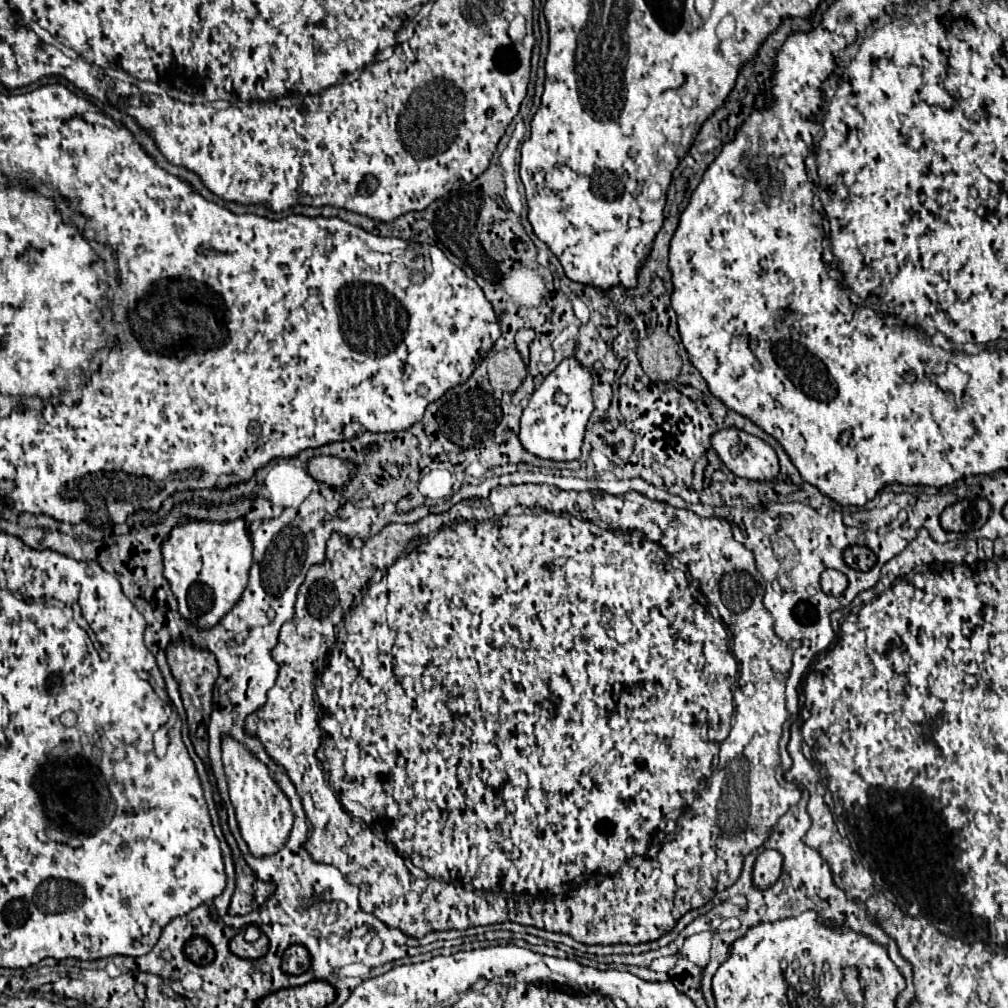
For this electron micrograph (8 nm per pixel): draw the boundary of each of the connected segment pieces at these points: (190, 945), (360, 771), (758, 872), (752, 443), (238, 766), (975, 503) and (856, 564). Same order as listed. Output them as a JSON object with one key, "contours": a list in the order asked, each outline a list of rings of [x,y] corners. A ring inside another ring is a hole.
{"contours":[[[[192,938],[184,946],[184,954],[188,960],[192,960],[198,966],[208,966],[214,962],[214,948],[204,938]]],[[[522,484],[522,486],[508,486],[508,488],[504,488],[504,486],[498,486],[498,488],[494,488],[494,490],[492,490],[492,492],[490,492],[490,496],[488,496],[488,498],[484,498],[484,500],[482,500],[482,498],[472,498],[472,500],[462,500],[462,502],[460,502],[460,504],[456,504],[456,506],[452,506],[452,508],[450,508],[450,510],[448,510],[448,512],[442,512],[442,514],[440,514],[440,516],[428,516],[428,518],[424,518],[424,520],[420,520],[420,522],[416,522],[416,524],[412,524],[412,526],[406,526],[406,524],[388,524],[388,526],[386,526],[386,528],[384,528],[384,530],[382,530],[382,532],[380,532],[380,534],[376,534],[376,536],[372,536],[372,538],[368,538],[368,540],[366,540],[366,542],[364,542],[364,546],[362,546],[362,550],[354,550],[354,548],[352,548],[352,546],[350,546],[350,544],[348,544],[348,542],[342,542],[342,538],[340,538],[340,536],[338,536],[338,534],[332,534],[332,538],[330,538],[330,540],[328,540],[328,548],[326,548],[326,560],[324,560],[324,564],[320,564],[320,566],[312,566],[312,568],[310,568],[310,570],[308,570],[308,576],[306,576],[306,580],[304,580],[304,584],[302,584],[302,586],[300,586],[300,590],[298,590],[298,600],[296,600],[296,614],[294,614],[294,618],[292,618],[292,620],[288,620],[288,622],[286,622],[286,624],[284,624],[284,626],[282,626],[282,630],[280,630],[280,636],[278,636],[278,646],[276,646],[276,648],[274,648],[274,650],[272,650],[272,656],[274,656],[274,660],[276,660],[276,662],[278,662],[278,664],[280,664],[280,676],[278,676],[278,680],[276,680],[276,684],[274,684],[274,688],[270,688],[270,690],[268,690],[268,702],[266,702],[266,704],[264,704],[264,706],[262,706],[262,708],[260,708],[260,710],[256,710],[256,712],[254,712],[254,714],[250,714],[250,716],[248,716],[248,718],[246,718],[246,732],[248,732],[248,734],[250,734],[250,736],[256,736],[256,738],[258,738],[258,740],[260,740],[260,742],[262,742],[262,744],[264,744],[264,748],[266,748],[266,752],[268,752],[268,756],[270,756],[270,758],[272,758],[272,760],[274,760],[274,762],[276,762],[276,764],[280,764],[280,766],[282,766],[282,768],[284,768],[284,770],[286,770],[286,774],[288,774],[288,778],[290,778],[290,782],[292,782],[292,784],[294,784],[294,788],[296,788],[296,792],[298,792],[298,796],[300,796],[300,800],[302,800],[302,808],[304,808],[304,812],[306,812],[306,818],[308,818],[308,820],[310,820],[310,824],[312,824],[312,830],[310,830],[310,836],[308,836],[308,840],[306,840],[306,844],[304,844],[304,848],[306,848],[306,850],[308,850],[308,854],[310,854],[310,856],[312,856],[312,860],[314,860],[314,862],[322,862],[322,864],[332,864],[332,866],[336,866],[336,868],[338,868],[338,870],[340,870],[340,872],[342,872],[342,874],[344,874],[344,876],[346,876],[346,880],[348,880],[348,882],[350,882],[350,884],[354,884],[354,886],[358,886],[358,888],[360,888],[360,908],[362,908],[362,910],[364,910],[364,912],[374,912],[374,914],[376,914],[376,918],[378,918],[378,920],[382,920],[382,922],[384,922],[384,924],[386,924],[386,926],[388,926],[388,928],[398,928],[398,930],[402,930],[402,932],[404,932],[404,934],[406,934],[406,936],[412,936],[412,938],[422,938],[422,936],[426,936],[426,934],[428,934],[428,932],[434,932],[434,930],[452,930],[452,928],[456,928],[456,930],[466,930],[466,928],[472,928],[472,926],[488,926],[488,924],[496,924],[496,922],[518,922],[518,924],[524,924],[524,926],[536,926],[536,928],[544,928],[544,930],[552,930],[552,932],[564,932],[564,934],[570,934],[570,936],[572,936],[572,938],[574,938],[574,940],[578,940],[578,942],[582,942],[582,944],[642,944],[642,942],[652,942],[652,940],[658,940],[658,938],[660,938],[660,936],[664,936],[664,934],[668,934],[668,932],[670,932],[670,930],[672,930],[672,928],[674,928],[674,924],[676,924],[676,922],[678,922],[678,920],[680,920],[680,918],[682,918],[682,916],[684,916],[684,914],[686,914],[686,912],[690,912],[690,910],[694,910],[694,908],[700,908],[700,906],[704,906],[704,904],[706,904],[706,902],[710,902],[710,900],[712,900],[712,898],[714,898],[714,894],[716,894],[716,890],[718,890],[718,886],[720,886],[720,888],[722,888],[722,890],[726,890],[726,888],[730,888],[730,886],[732,886],[732,884],[734,884],[734,880],[738,880],[738,876],[740,876],[740,872],[742,872],[742,862],[744,862],[744,858],[746,858],[746,856],[748,856],[748,854],[750,854],[750,852],[752,852],[752,850],[756,850],[756,848],[760,848],[760,846],[762,846],[762,844],[764,844],[764,842],[766,842],[766,836],[770,836],[770,832],[772,832],[772,830],[774,830],[774,826],[776,826],[776,822],[778,822],[778,820],[780,820],[780,816],[782,816],[782,814],[786,814],[786,810],[788,810],[788,808],[790,808],[790,806],[794,806],[794,804],[798,804],[798,798],[800,798],[800,792],[790,792],[790,790],[786,790],[786,788],[782,788],[782,786],[780,786],[780,784],[778,784],[778,780],[776,780],[776,768],[778,768],[778,764],[780,764],[780,756],[778,756],[778,742],[780,742],[780,736],[782,736],[782,724],[784,724],[784,722],[786,722],[786,720],[788,720],[788,711],[787,711],[787,709],[786,709],[786,706],[784,706],[784,684],[786,684],[786,680],[788,680],[788,674],[790,674],[790,666],[792,666],[792,656],[794,656],[794,652],[796,652],[796,650],[798,650],[798,646],[800,646],[800,642],[798,642],[798,640],[792,640],[792,642],[784,642],[784,640],[780,640],[780,638],[778,638],[778,636],[776,636],[776,634],[774,634],[774,618],[772,618],[772,616],[770,616],[770,612],[768,612],[768,610],[766,610],[766,608],[764,608],[764,604],[762,604],[762,598],[764,598],[764,580],[762,580],[762,576],[760,576],[760,572],[758,572],[758,570],[756,570],[756,562],[754,562],[754,554],[752,554],[752,552],[750,552],[750,550],[748,550],[748,548],[746,548],[746,546],[744,546],[744,544],[740,544],[740,542],[736,542],[736,540],[734,540],[734,538],[732,538],[732,528],[730,528],[730,524],[728,524],[728,522],[726,522],[726,520],[718,520],[718,518],[700,518],[700,516],[696,516],[696,514],[692,514],[692,512],[688,512],[688,510],[678,510],[678,508],[672,508],[672,506],[668,506],[668,504],[662,504],[662,502],[652,502],[652,500],[648,500],[648,498],[644,498],[644,496],[640,496],[640,494],[638,494],[638,492],[626,492],[626,494],[624,494],[624,496],[618,496],[618,498],[616,498],[616,496],[608,496],[608,494],[604,494],[604,492],[564,492],[564,490],[558,490],[558,488],[556,488],[556,486],[550,486],[550,484]],[[672,556],[674,556],[674,558],[676,558],[676,560],[680,560],[680,562],[682,562],[682,564],[686,564],[686,568],[690,568],[690,574],[692,574],[692,576],[694,576],[694,580],[698,580],[698,584],[700,584],[700,588],[702,588],[702,592],[700,592],[700,588],[698,588],[698,584],[696,584],[696,582],[690,582],[690,580],[688,580],[688,578],[686,578],[686,572],[684,572],[684,570],[678,570],[678,568],[674,568],[674,564],[672,564]],[[368,582],[378,582],[378,584],[370,584],[370,590],[368,590],[368,594],[366,594],[366,596],[364,596],[364,598],[362,598],[362,600],[360,600],[360,602],[356,602],[356,604],[354,604],[354,600],[356,600],[356,598],[358,598],[358,596],[362,596],[362,594],[364,594],[364,592],[366,592],[366,588],[368,588]],[[706,598],[708,598],[708,600],[710,600],[710,604],[714,604],[714,606],[716,606],[716,608],[718,608],[718,612],[722,612],[722,622],[724,622],[724,624],[726,624],[726,626],[728,626],[728,628],[730,628],[730,634],[732,634],[732,636],[734,636],[734,654],[732,654],[732,648],[730,648],[730,636],[728,636],[728,632],[726,632],[726,628],[724,628],[724,624],[722,624],[722,622],[720,622],[720,620],[714,620],[714,616],[712,616],[712,612],[710,612],[710,604],[708,604],[708,600],[706,600]],[[342,616],[346,616],[346,618],[344,618],[344,628],[342,628],[342,630],[340,630],[340,632],[338,632],[338,640],[336,640],[336,646],[332,646],[332,648],[330,648],[330,644],[334,644],[334,626],[336,626],[336,624],[338,624],[338,622],[340,622],[340,620],[342,620]],[[326,652],[328,652],[328,656],[326,656],[326,666],[324,666],[324,672],[322,672],[322,674],[320,674],[320,682],[322,682],[322,686],[320,686],[320,688],[318,688],[318,690],[316,690],[316,694],[318,694],[318,700],[320,700],[320,708],[322,708],[322,718],[320,718],[320,728],[322,728],[322,730],[324,730],[324,732],[326,732],[326,736],[324,736],[324,746],[322,746],[322,736],[320,736],[320,728],[318,728],[318,712],[316,712],[316,708],[314,708],[314,698],[312,698],[312,692],[314,692],[314,678],[316,678],[316,676],[318,676],[318,660],[322,660],[322,656],[324,656],[324,654],[326,654]],[[320,746],[322,746],[322,748],[324,748],[324,754],[326,754],[326,766],[324,766],[324,762],[320,762],[320,760],[318,760],[318,750],[320,750]],[[406,858],[410,858],[410,860],[414,860],[414,864],[416,864],[416,866],[420,866],[420,868],[424,868],[424,870],[428,870],[428,872],[426,872],[426,874],[410,874],[410,872],[409,872],[409,870],[408,870],[408,868],[407,868],[407,867],[406,867]]],[[[764,850],[762,854],[758,854],[754,872],[752,872],[752,880],[756,888],[770,888],[770,884],[774,884],[780,874],[782,874],[782,854],[780,852]]],[[[736,428],[712,436],[712,446],[730,472],[746,480],[772,482],[780,472],[778,456],[770,444]]],[[[224,738],[222,740],[222,762],[226,768],[230,800],[236,810],[236,820],[238,820],[242,838],[250,848],[250,854],[274,856],[274,852],[278,852],[278,848],[286,844],[290,828],[292,828],[292,810],[290,810],[288,798],[270,778],[268,768],[258,758],[254,758],[244,744],[232,738]]],[[[984,498],[960,500],[942,512],[940,524],[946,532],[968,532],[982,528],[984,522],[988,520],[988,514],[990,504]]],[[[850,546],[844,550],[844,560],[854,570],[870,570],[876,564],[876,556],[866,546]]]]}

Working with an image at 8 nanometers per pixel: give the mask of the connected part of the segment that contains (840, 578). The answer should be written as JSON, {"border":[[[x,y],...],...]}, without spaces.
{"border":[[[824,570],[822,578],[820,578],[820,584],[822,584],[822,590],[826,594],[840,596],[848,586],[848,578],[838,570]]]}

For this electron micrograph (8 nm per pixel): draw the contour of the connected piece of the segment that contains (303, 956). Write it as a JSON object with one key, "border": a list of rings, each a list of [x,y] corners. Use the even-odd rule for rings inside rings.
{"border":[[[292,944],[282,956],[282,970],[286,974],[304,974],[310,968],[310,954],[304,946]]]}

